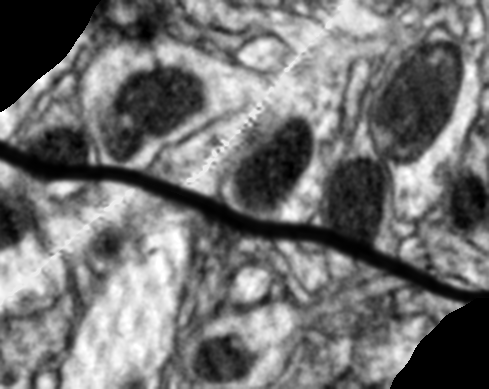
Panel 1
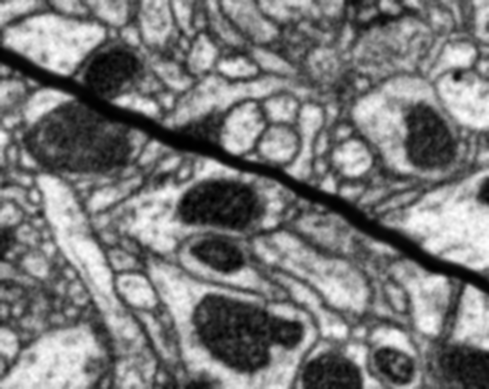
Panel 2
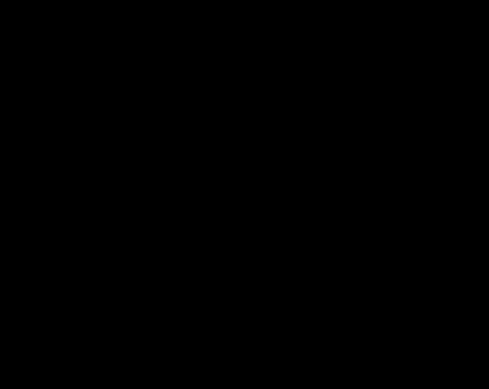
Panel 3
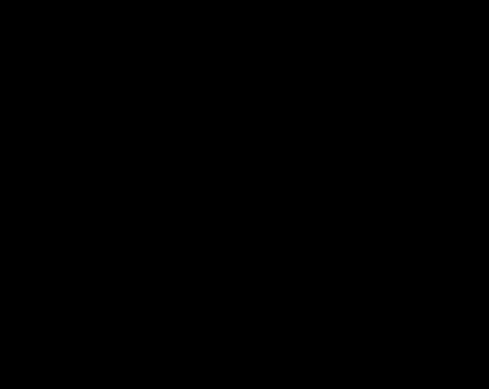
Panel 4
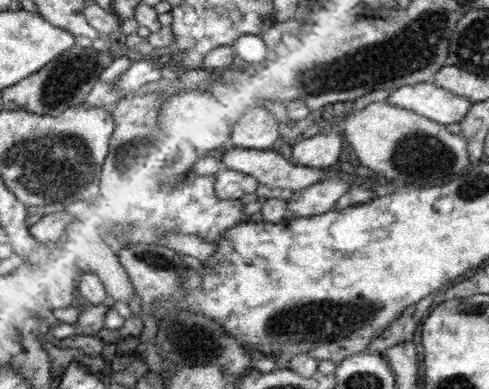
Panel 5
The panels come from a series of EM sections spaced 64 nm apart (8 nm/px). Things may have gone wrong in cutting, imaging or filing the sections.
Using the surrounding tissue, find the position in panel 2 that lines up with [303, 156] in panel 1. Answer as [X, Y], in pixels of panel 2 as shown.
[200, 189]

